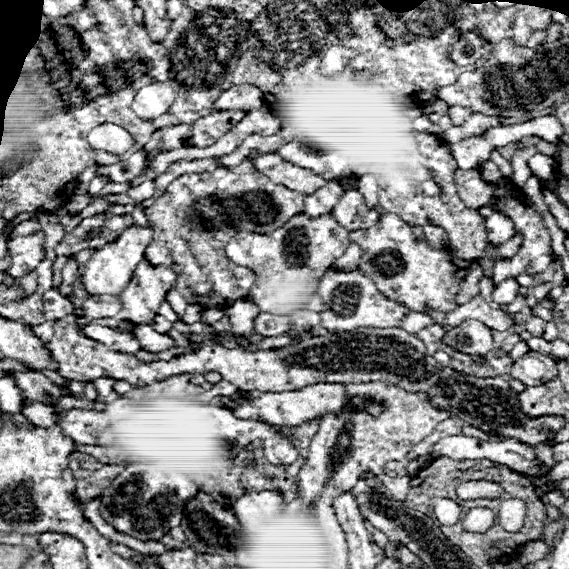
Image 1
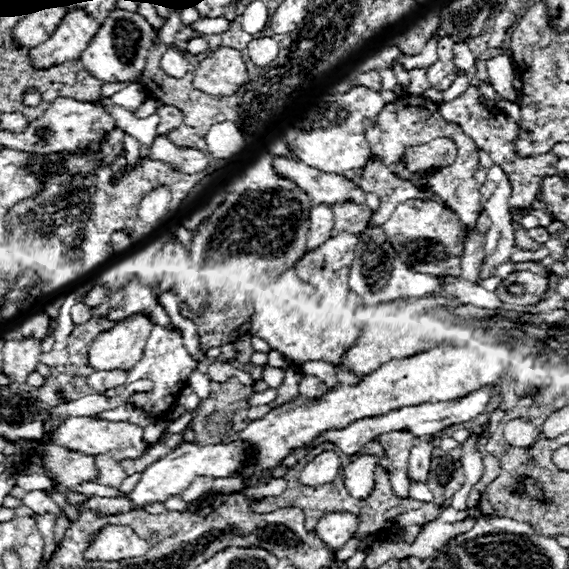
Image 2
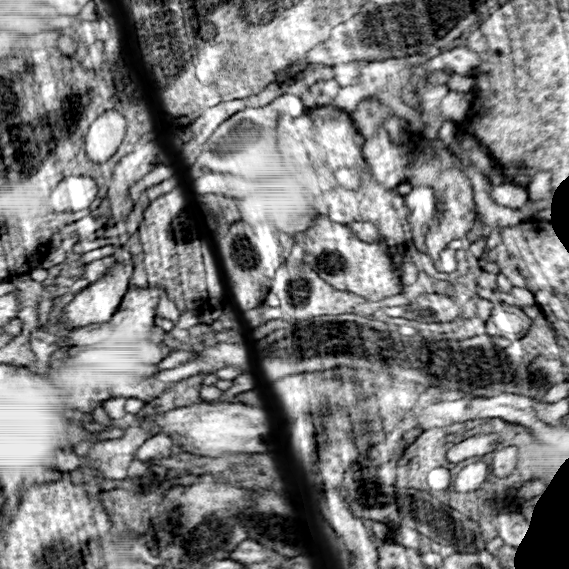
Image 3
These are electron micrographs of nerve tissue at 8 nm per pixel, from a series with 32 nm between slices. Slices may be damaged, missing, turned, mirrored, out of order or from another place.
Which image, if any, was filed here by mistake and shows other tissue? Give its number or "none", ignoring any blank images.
none

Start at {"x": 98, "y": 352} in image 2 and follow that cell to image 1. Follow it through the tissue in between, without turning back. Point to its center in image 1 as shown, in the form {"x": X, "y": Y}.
{"x": 108, "y": 272}

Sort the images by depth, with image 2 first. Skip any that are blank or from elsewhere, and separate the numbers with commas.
2, 3, 1

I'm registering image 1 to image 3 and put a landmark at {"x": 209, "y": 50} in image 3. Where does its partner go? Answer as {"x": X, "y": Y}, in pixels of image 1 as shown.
{"x": 341, "y": 49}

